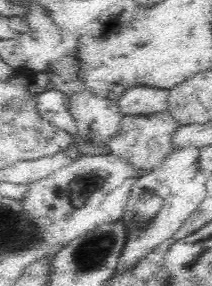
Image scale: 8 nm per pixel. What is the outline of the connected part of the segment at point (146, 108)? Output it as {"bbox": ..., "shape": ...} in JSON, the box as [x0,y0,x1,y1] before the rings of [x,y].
{"bbox":[117,85,169,115],"shape":[[[131,85],[117,100],[121,115],[152,115],[168,108],[169,89],[147,88],[147,85]]]}

